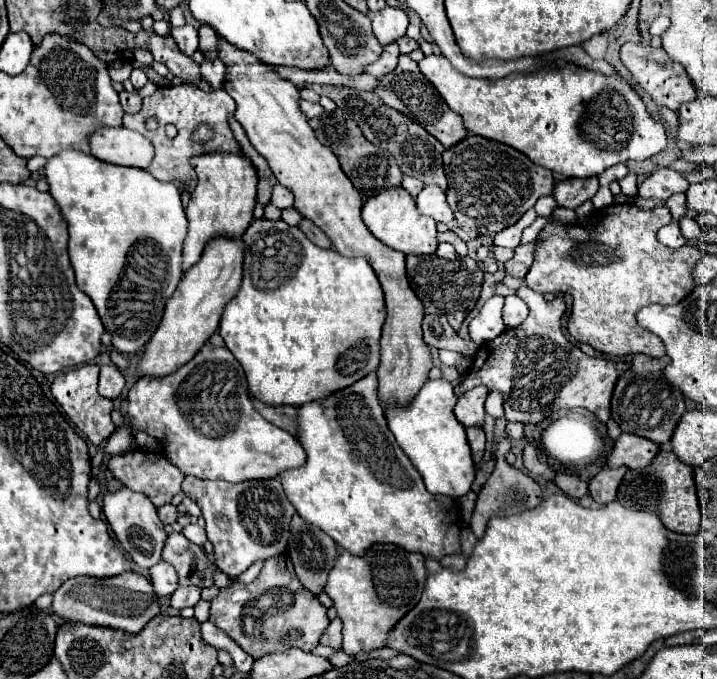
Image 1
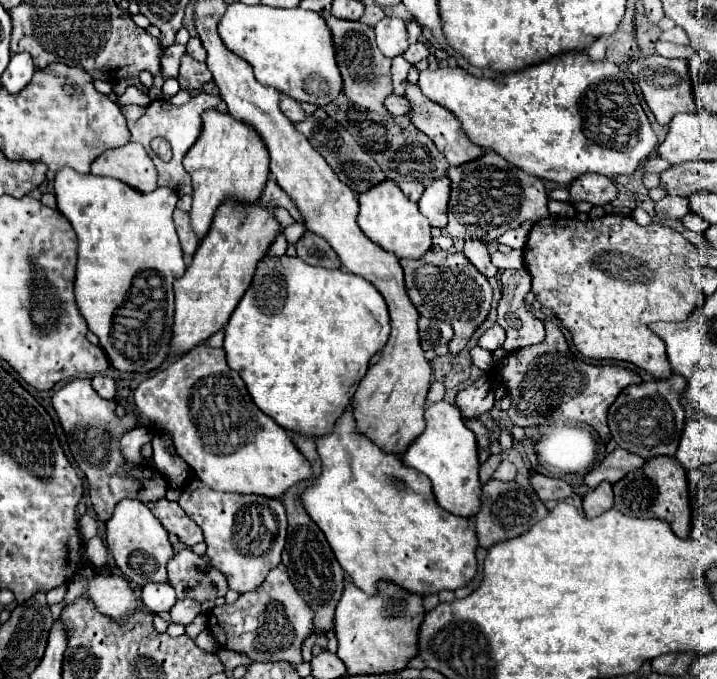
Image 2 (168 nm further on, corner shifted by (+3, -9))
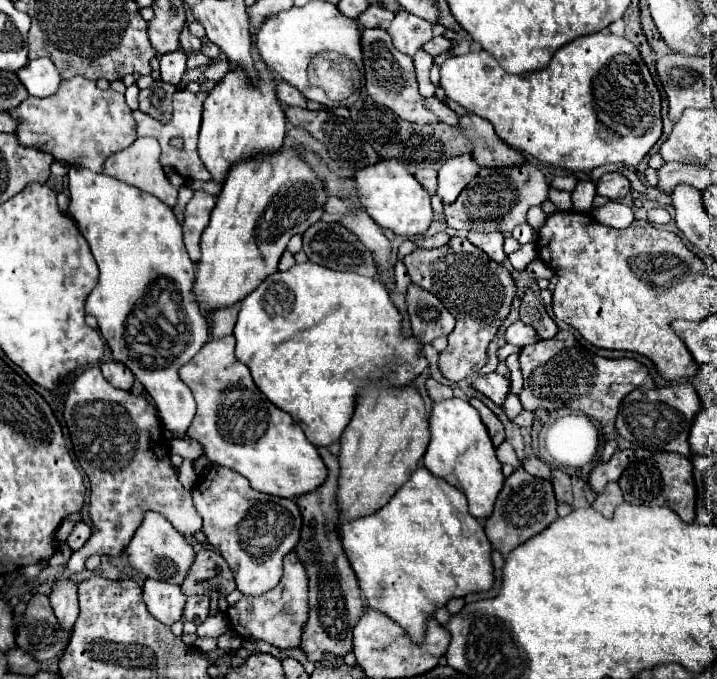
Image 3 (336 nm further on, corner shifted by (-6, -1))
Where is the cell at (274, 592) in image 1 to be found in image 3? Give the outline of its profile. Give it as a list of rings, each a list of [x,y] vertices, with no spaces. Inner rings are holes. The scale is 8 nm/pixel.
[[[296,552],[286,554],[286,558],[284,558],[284,576],[282,576],[282,580],[276,588],[272,588],[270,592],[266,592],[262,596],[256,596],[256,598],[242,596],[240,602],[236,602],[232,608],[228,608],[226,616],[228,616],[230,628],[234,628],[234,632],[242,638],[266,640],[276,648],[298,648],[304,624],[308,620],[308,584],[306,584],[306,570],[302,568],[302,562],[298,560]]]

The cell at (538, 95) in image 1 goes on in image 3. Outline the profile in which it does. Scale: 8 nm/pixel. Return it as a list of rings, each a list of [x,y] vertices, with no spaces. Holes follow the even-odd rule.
[[[598,32],[598,34],[590,34],[590,36],[582,36],[582,38],[576,38],[572,40],[570,44],[562,46],[550,66],[546,70],[538,70],[538,72],[530,72],[530,74],[520,74],[520,76],[514,76],[514,74],[508,74],[506,70],[500,68],[500,64],[496,62],[496,58],[492,54],[488,54],[486,50],[472,50],[468,54],[462,54],[462,56],[450,56],[442,66],[440,66],[440,82],[442,82],[442,88],[446,90],[448,98],[450,100],[456,100],[460,102],[466,110],[486,118],[500,140],[504,140],[506,144],[510,144],[512,148],[516,150],[524,150],[528,154],[532,154],[534,158],[542,160],[542,162],[548,162],[548,164],[554,164],[554,166],[560,166],[560,168],[566,168],[566,170],[572,170],[572,172],[590,172],[598,166],[604,166],[604,164],[628,164],[628,166],[636,166],[648,152],[650,148],[658,142],[658,138],[662,136],[662,114],[660,114],[660,108],[662,108],[662,98],[660,98],[660,92],[658,92],[658,86],[654,84],[652,80],[652,74],[646,66],[646,62],[642,60],[638,48],[626,40],[624,36],[614,36],[614,34],[606,34],[606,32]]]

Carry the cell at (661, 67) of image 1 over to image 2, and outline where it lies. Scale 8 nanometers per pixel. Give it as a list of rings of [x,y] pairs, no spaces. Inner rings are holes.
[[[653,54],[653,56],[641,58],[641,60],[631,60],[629,62],[629,72],[639,82],[639,88],[645,96],[645,102],[651,108],[651,112],[655,114],[659,124],[667,126],[677,112],[695,112],[695,110],[699,110],[699,104],[693,96],[693,80],[689,76],[687,60],[665,58],[665,56]]]

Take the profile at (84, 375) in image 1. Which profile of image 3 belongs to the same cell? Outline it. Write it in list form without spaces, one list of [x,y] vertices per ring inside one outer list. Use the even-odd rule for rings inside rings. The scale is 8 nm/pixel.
[[[90,366],[68,392],[64,420],[76,460],[92,484],[88,504],[92,536],[68,562],[74,574],[84,570],[84,562],[92,554],[120,556],[142,524],[142,516],[150,510],[166,516],[182,536],[200,532],[202,516],[194,508],[192,492],[180,484],[178,468],[170,462],[168,440],[158,420],[158,410],[144,396],[114,388],[98,366]]]

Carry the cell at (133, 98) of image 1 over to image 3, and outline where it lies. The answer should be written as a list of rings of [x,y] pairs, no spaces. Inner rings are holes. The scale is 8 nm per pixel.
[[[156,80],[146,90],[140,90],[140,110],[154,120],[162,120],[162,122],[170,120],[174,92],[176,92],[174,86]]]

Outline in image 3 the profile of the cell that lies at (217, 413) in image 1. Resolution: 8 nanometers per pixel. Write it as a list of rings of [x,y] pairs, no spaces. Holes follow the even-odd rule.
[[[234,336],[210,340],[202,346],[202,350],[186,366],[180,368],[180,378],[190,386],[192,394],[196,398],[196,404],[198,404],[194,422],[188,428],[188,438],[198,440],[204,446],[206,458],[212,464],[236,470],[238,474],[248,478],[250,486],[256,488],[258,492],[266,492],[266,494],[282,496],[282,498],[298,498],[306,492],[312,492],[328,476],[328,468],[324,466],[324,462],[320,458],[318,448],[308,442],[302,428],[292,420],[290,414],[276,408],[256,388],[248,366],[236,360],[234,346],[236,346]]]

